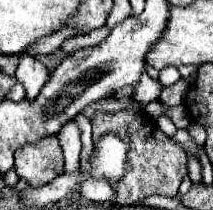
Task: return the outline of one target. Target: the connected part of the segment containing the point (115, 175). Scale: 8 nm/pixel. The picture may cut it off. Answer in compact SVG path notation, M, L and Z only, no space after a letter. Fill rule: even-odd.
M103 135L91 153L91 167L95 177L105 177L109 181L119 181L125 169L127 145L115 135Z

